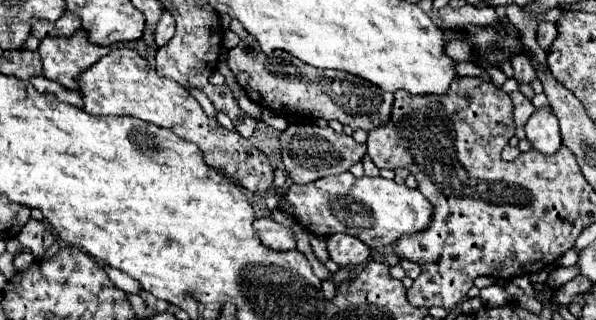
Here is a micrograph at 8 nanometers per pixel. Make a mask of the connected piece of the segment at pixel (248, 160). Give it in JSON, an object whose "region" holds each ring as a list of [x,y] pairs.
{"region":[[[118,48],[98,60],[80,78],[80,92],[84,98],[84,110],[94,116],[134,116],[156,126],[164,126],[184,140],[194,142],[206,156],[206,162],[228,178],[234,178],[242,188],[264,194],[272,188],[274,168],[264,152],[252,146],[234,130],[226,130],[216,120],[208,118],[190,92],[174,80],[162,78],[150,66],[150,62],[136,50]]]}

